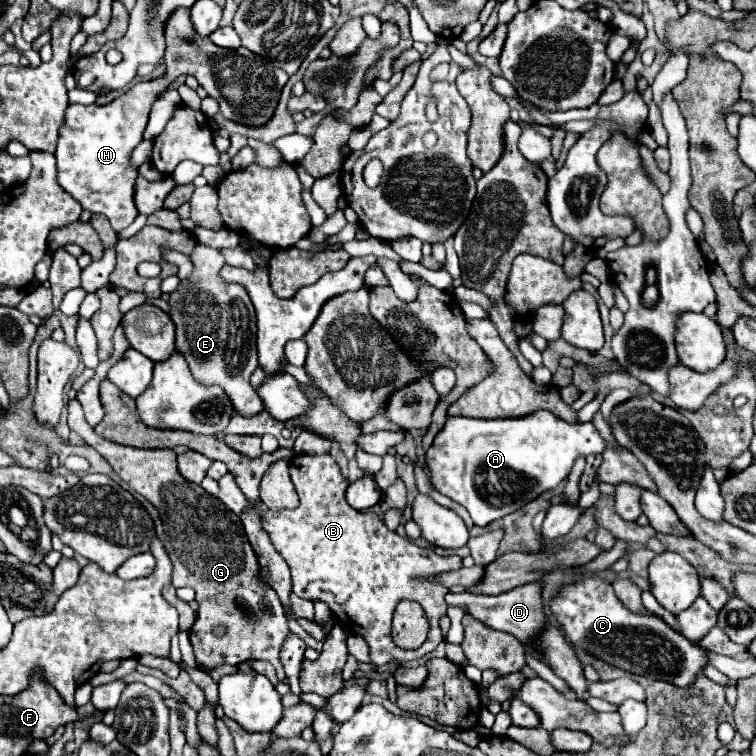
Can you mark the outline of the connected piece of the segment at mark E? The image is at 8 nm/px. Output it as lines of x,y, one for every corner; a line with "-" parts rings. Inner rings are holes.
197,245
191,261
191,277
181,281
181,285
171,293
169,299
169,315
177,329
177,351
187,359
195,381
221,387
241,417
253,417
265,407
249,383
249,377
257,367
257,325
251,299
247,291
243,291
243,287
233,287
219,279
219,269
225,265
221,251
-
231,317
233,333
229,343

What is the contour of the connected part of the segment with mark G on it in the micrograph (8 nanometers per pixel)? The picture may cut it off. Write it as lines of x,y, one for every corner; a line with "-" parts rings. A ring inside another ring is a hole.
71,399
67,409
69,427
79,433
87,445
97,449
133,491
141,493
159,509
165,529
165,549
173,563
173,585
195,589
195,601
201,605
197,621
189,629
197,665
209,673
223,663
239,665
243,661
263,659
275,667
279,681
283,681
285,671
279,663
279,649
289,627
279,597
259,579
259,561
255,559
255,551
247,541
239,517
201,485
189,483
179,475
173,449
133,449
111,443
87,425
77,399
-
215,627
225,627
225,635
217,637
213,633

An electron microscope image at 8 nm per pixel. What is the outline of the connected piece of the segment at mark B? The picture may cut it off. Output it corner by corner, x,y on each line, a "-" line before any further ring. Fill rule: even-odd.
295,455
291,459
291,481
299,495
299,507
293,511
281,511
271,513
263,505
263,529
271,535
271,541
275,549
281,553
281,557
287,561
291,569
291,583
293,593
315,601
321,599
329,605
333,615
337,617
339,625
351,633
361,635
369,645
369,657
373,665
385,665
389,661
411,661
419,659
425,653
433,651
441,641
443,633
439,627
439,619
447,613
447,603
443,601
447,589
441,585
431,583
419,583
415,577
425,577
433,573
453,571
461,569
461,557
439,557
433,549
423,549
411,543
405,537
399,537
395,531
389,531
385,523
371,511
361,513
345,503
345,491
349,485
348,480
341,477
339,465
331,455
-
399,601
417,601
421,607
425,607
425,615
429,622
427,641
419,649
401,649
391,639
391,617

